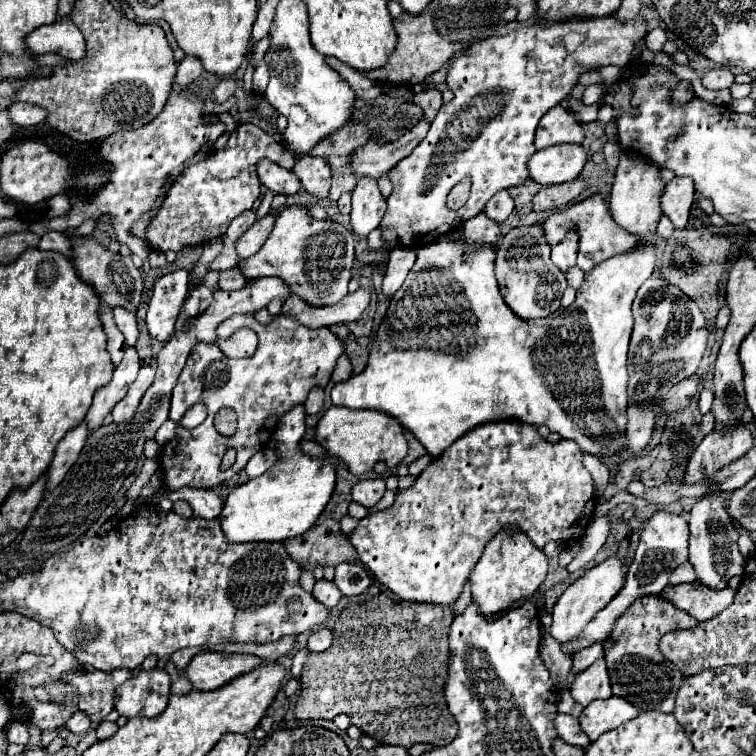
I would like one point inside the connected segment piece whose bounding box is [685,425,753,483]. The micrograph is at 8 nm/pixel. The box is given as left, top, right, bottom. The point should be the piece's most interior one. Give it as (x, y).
(716, 450)

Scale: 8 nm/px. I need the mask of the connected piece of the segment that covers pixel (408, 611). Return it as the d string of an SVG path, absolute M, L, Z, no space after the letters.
M383 593L367 603L349 603L339 619L333 623L333 643L327 651L307 657L303 665L301 695L295 705L297 719L333 719L345 713L353 725L365 735L377 739L381 745L401 745L405 749L417 743L431 743L445 747L457 735L457 723L449 715L443 699L443 683L449 661L449 623L453 621L451 607L443 605L419 605L419 603L395 603Z

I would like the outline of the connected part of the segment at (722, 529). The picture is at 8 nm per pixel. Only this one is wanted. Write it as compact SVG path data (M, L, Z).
M721 493L707 495L701 501L697 501L697 505L691 509L689 531L691 531L691 535L689 535L689 563L695 569L697 583L701 583L713 591L721 591L727 587L731 577L743 575L745 561L737 549L739 533L727 515Z

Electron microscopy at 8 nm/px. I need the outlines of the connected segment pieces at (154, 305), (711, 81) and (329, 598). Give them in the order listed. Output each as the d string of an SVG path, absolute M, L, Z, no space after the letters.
M185 269L169 273L155 283L147 309L147 329L155 341L165 343L171 339L185 297L187 297Z
M713 69L707 71L701 81L707 89L729 89L733 83L733 73L729 69Z
M325 579L317 581L315 583L315 589L311 593L313 593L313 597L319 603L323 603L329 609L333 609L339 603L339 599L341 599L341 591L337 589L337 585L333 581L325 581Z

